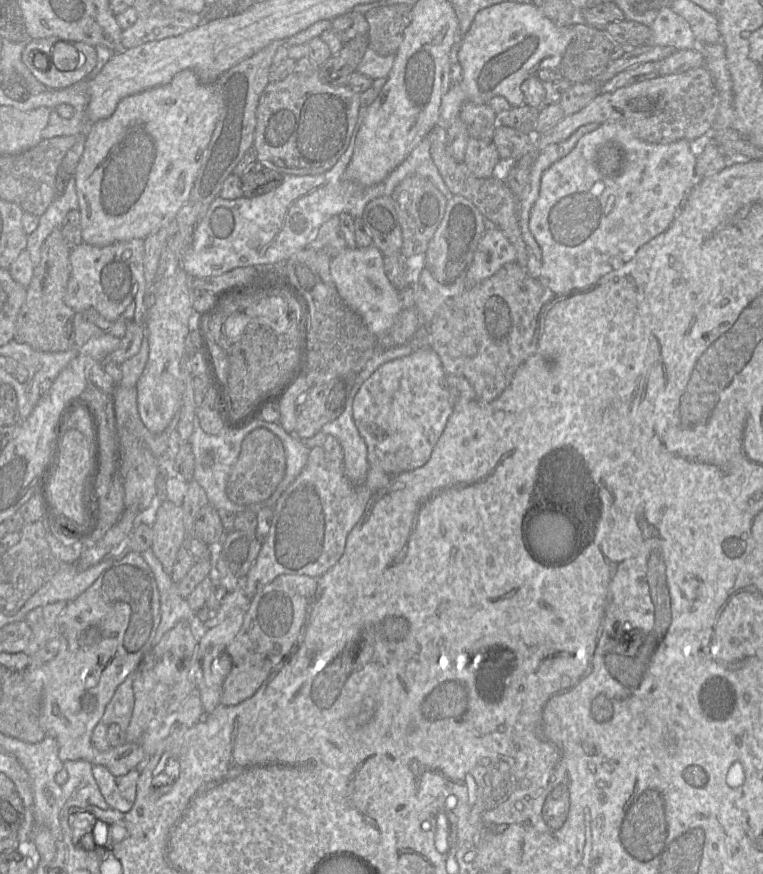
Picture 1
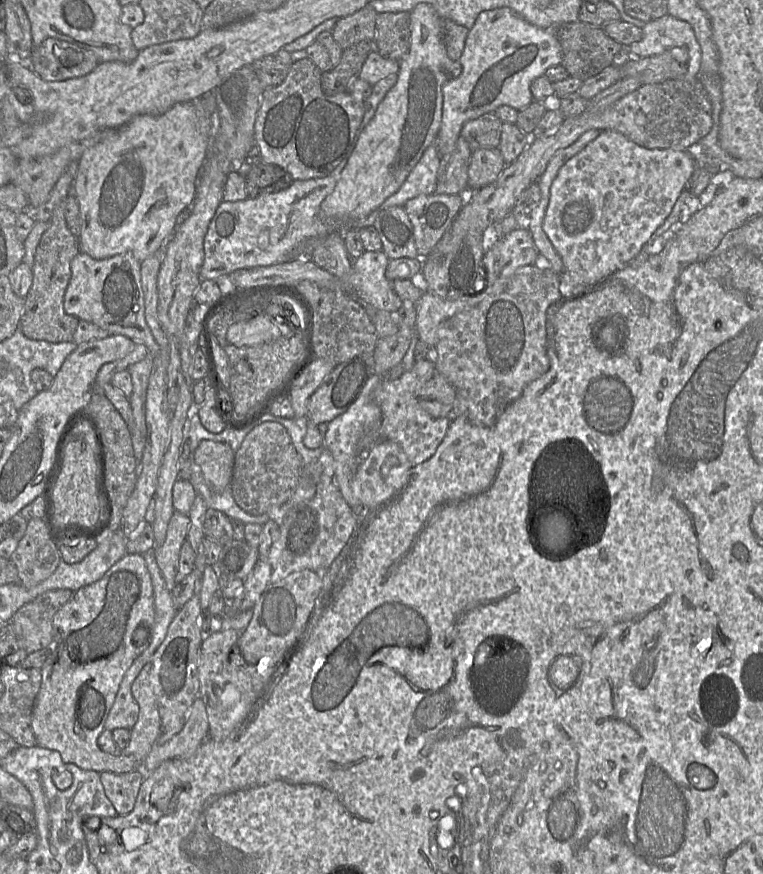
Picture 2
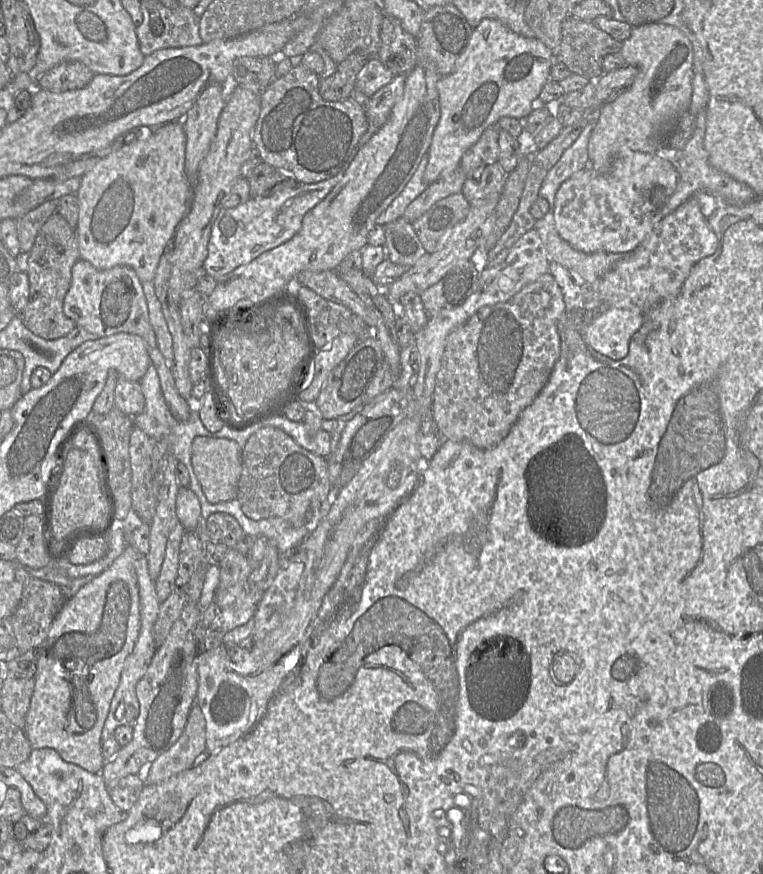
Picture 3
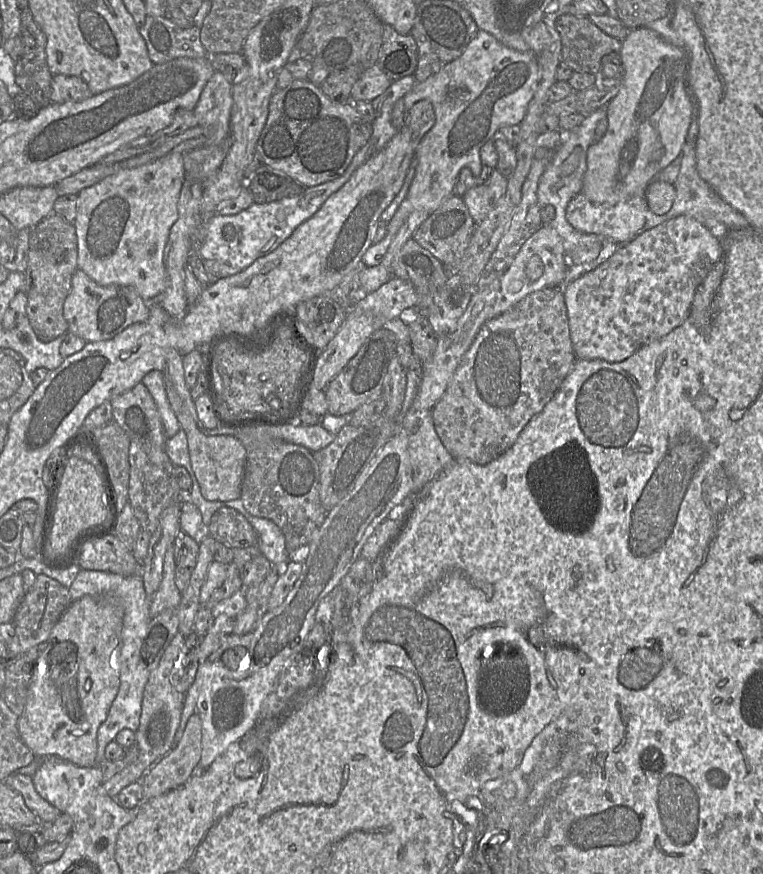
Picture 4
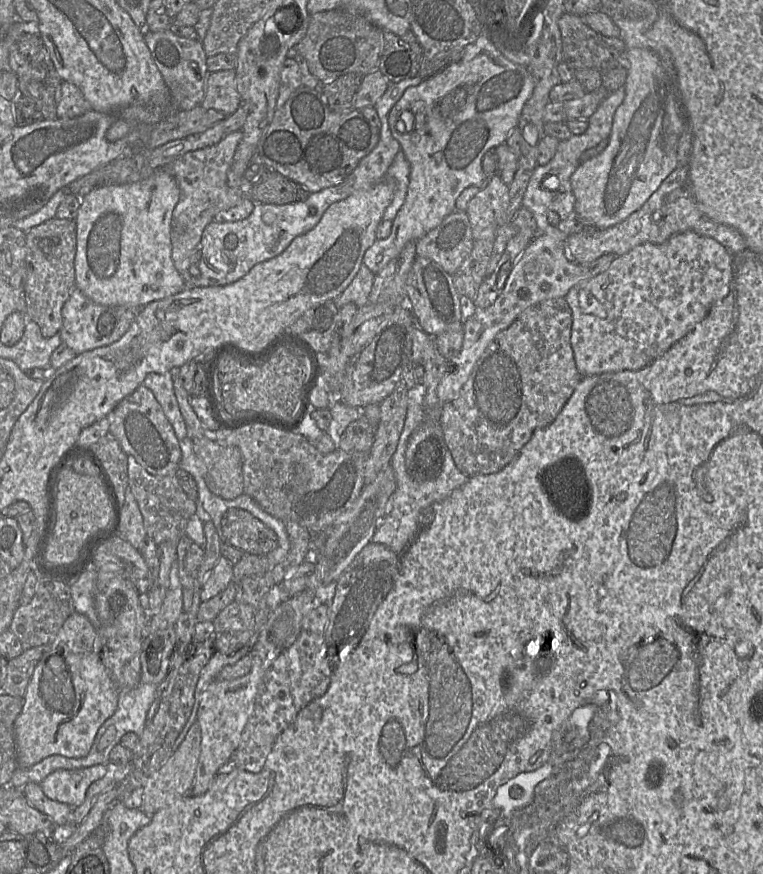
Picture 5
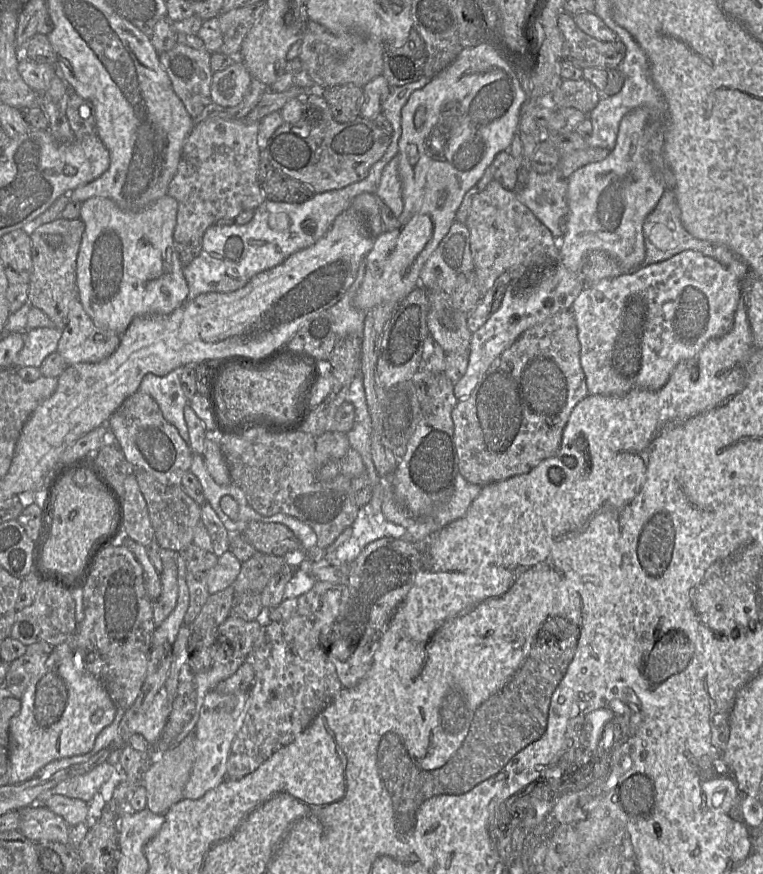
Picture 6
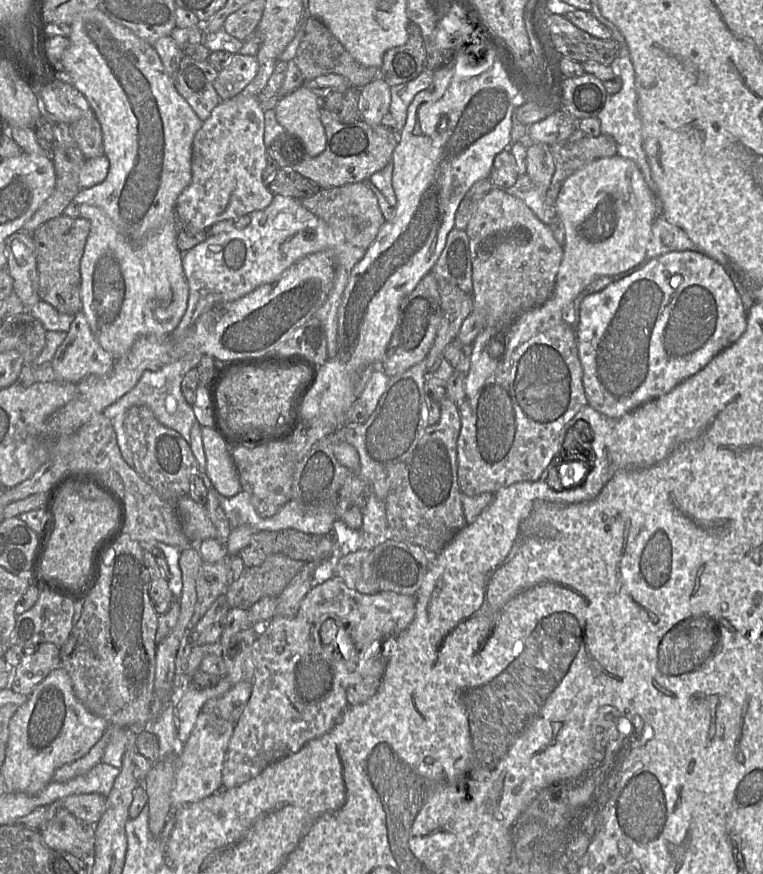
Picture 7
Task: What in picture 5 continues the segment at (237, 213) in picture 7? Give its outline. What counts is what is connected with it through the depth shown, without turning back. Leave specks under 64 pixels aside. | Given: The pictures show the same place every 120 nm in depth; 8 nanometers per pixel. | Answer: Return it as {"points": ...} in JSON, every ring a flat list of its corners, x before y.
{"points":[[241,130,232,132,213,146,185,153,167,167,180,189,180,200,172,216,172,260,187,285,192,285,192,276,188,272,189,258,195,249,199,249,205,227,214,221,217,213,238,205,245,197,249,196,247,184,231,187,228,185,227,179,236,148,242,136]]}

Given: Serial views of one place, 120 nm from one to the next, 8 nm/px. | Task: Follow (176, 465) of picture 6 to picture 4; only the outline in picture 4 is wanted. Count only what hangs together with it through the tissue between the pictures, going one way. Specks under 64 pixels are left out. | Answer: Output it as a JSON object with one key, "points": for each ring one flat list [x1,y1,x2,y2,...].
{"points":[[139,382,111,399,113,420,145,451,164,451,166,436,149,390]]}

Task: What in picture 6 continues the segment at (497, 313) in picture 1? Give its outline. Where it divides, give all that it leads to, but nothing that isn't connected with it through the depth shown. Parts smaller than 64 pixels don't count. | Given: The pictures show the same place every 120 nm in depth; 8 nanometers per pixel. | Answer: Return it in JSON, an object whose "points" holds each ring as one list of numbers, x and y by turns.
{"points":[[566,309,548,317,523,332,508,349,491,363,471,394,464,399,458,400,452,410,451,416,454,425,453,438,460,474,468,482,483,487,491,483,504,481,511,477,528,473,541,461,553,456,557,452,561,443,563,430,573,408,588,394,585,375,580,363,580,343,577,336,575,317,571,309]]}

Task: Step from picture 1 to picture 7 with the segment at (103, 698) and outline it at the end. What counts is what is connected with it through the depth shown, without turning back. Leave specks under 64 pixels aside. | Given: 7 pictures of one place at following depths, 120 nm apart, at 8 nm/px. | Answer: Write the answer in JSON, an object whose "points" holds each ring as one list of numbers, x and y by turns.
{"points":[[58,667,35,686,27,701,18,707,9,724,6,756,1,768,4,789,11,793,30,796,41,792,53,780,55,771,86,755,100,740,108,725,104,718,91,713,75,696,72,681,67,671]]}

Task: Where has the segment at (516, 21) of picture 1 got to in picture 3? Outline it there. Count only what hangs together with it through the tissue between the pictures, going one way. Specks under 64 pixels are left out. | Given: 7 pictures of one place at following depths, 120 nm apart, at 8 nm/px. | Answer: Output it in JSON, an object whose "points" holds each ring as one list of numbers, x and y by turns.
{"points":[[482,19,455,63,454,71,437,82,440,119,428,150,424,181,430,185,442,173,460,166,461,157,489,126,501,117,523,121,537,103,544,84,550,80,555,53,535,37,514,33,500,21]]}

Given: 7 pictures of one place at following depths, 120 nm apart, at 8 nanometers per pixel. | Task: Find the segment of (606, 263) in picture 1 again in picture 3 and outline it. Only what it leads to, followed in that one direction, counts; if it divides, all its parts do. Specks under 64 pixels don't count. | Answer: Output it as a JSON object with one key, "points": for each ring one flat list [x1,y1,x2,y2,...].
{"points":[[621,150,613,160,607,173,597,173,589,166,574,173,558,188,554,202,555,228,560,237,576,250,593,253,627,253,635,249,663,218,662,211,667,206,655,206,651,201,652,191,656,187,665,189,670,199,678,183,678,171,670,158,663,154,653,154,632,150]]}

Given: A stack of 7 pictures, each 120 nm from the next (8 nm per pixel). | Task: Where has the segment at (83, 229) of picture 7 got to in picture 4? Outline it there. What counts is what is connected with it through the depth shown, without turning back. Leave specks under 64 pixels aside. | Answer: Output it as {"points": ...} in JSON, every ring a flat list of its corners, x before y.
{"points":[[51,213,31,229,27,267,24,271,24,292,27,296,26,316,37,338,49,343,68,332,63,304,71,290,72,276,77,268,77,237,73,223]]}

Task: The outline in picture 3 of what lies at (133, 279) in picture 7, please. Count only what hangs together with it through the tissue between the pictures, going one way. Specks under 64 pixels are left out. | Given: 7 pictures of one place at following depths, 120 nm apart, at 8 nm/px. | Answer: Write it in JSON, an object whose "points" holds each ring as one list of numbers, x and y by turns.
{"points":[[173,121,154,129,138,128,132,130,139,130,134,140,101,158,81,176,81,184,76,193,79,207,76,234,80,259,87,260,98,270,107,270,117,265,129,266,136,272,141,282,148,282,154,280,160,258,169,249,178,225,189,210,193,195,193,182,190,181,184,170,186,136,182,121]]}

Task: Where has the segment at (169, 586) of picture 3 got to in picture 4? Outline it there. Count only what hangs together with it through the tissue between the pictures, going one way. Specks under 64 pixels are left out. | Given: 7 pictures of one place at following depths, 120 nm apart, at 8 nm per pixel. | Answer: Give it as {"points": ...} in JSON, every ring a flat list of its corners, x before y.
{"points":[[171,545,165,553,161,583,150,601,151,618,156,617,165,609,179,606,182,594,176,587,175,576,174,545]]}

